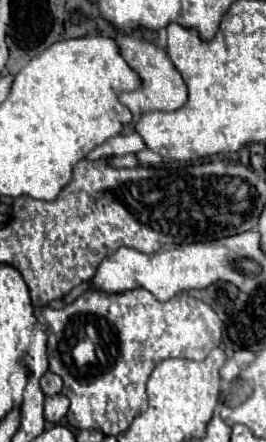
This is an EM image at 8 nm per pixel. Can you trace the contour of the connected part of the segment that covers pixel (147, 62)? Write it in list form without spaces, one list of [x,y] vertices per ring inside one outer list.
[[[119,35],[119,37],[115,37],[115,39],[117,39],[117,43],[121,45],[121,55],[123,55],[123,57],[129,61],[129,65],[135,67],[135,69],[139,71],[139,75],[143,77],[141,89],[119,95],[119,101],[121,101],[135,117],[145,115],[145,113],[151,113],[151,111],[177,111],[177,109],[181,109],[181,107],[187,103],[187,87],[181,74],[173,64],[169,65],[169,55],[167,55],[167,63],[165,63],[165,61],[163,61],[165,55],[163,55],[163,53],[157,53],[157,51],[163,51],[163,49],[159,49],[159,47],[155,47],[153,43],[147,43],[147,41],[143,41],[143,39],[137,39],[137,37]]]

